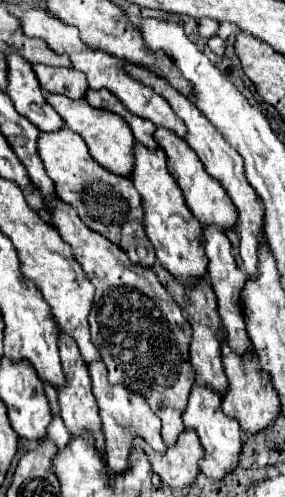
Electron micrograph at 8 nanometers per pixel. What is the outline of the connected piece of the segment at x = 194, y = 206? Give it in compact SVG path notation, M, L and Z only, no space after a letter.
M157 129L155 133L155 139L159 143L159 147L167 153L167 167L169 167L169 173L175 177L175 181L179 183L181 191L183 191L183 197L185 197L185 205L189 207L189 211L193 213L193 217L203 223L203 227L207 225L215 225L219 227L221 231L227 231L227 229L233 229L237 225L237 209L233 205L233 201L227 197L225 189L209 177L209 173L205 171L201 159L195 155L195 151L179 137L175 137L175 133L171 131L165 131L165 129Z

